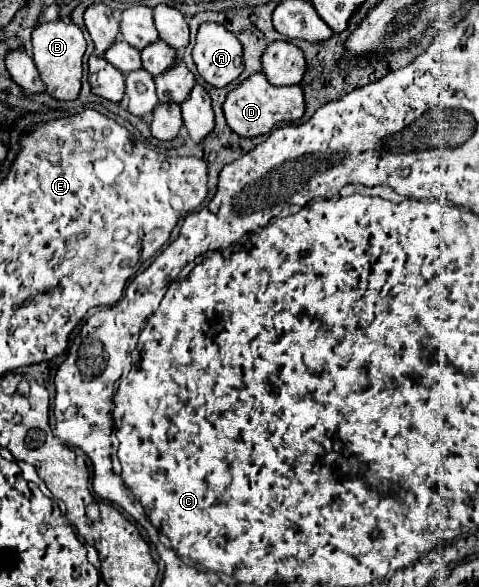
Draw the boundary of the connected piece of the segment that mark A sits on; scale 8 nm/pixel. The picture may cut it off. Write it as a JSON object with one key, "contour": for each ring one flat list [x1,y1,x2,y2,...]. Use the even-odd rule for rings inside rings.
{"contour":[[202,23,198,27,192,59,198,73,214,87,226,87,242,73,242,45,220,23]]}

